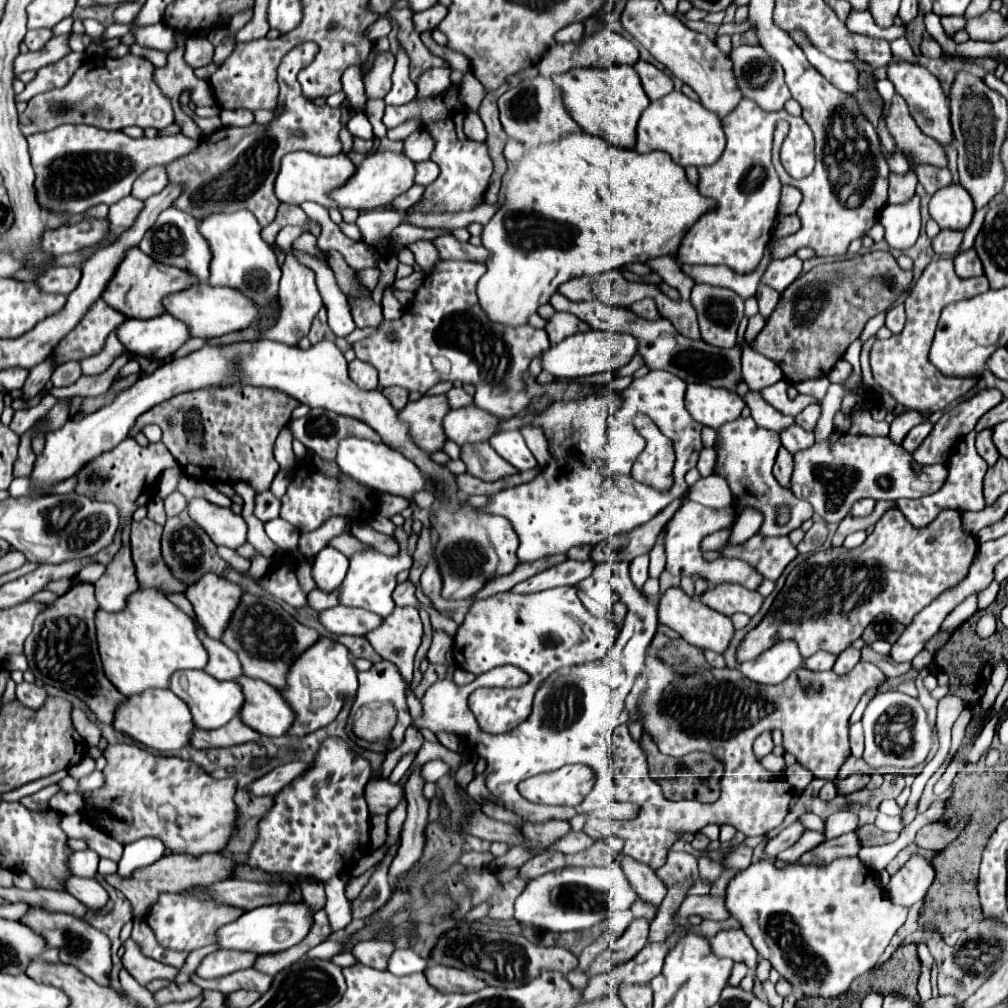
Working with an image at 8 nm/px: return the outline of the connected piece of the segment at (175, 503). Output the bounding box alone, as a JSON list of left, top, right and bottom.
[164,491,188,517]

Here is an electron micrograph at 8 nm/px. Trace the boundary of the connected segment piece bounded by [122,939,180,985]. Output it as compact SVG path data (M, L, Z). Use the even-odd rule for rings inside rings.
M132 939L124 941L124 947L126 947L126 953L122 957L122 963L140 985L148 985L154 979L174 979L180 973L180 969L176 967L168 967L164 963L158 963L142 955L140 947Z

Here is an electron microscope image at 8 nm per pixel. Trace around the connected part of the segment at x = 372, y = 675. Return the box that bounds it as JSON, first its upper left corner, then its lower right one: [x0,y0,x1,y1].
[352,661,412,749]

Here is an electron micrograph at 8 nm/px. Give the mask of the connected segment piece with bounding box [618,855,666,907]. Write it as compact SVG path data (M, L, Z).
M620 855L618 863L624 867L624 873L632 885L632 889L638 893L638 897L644 903L650 903L652 907L660 905L660 901L664 901L664 883L658 879L658 875L644 863L632 861L630 857Z

